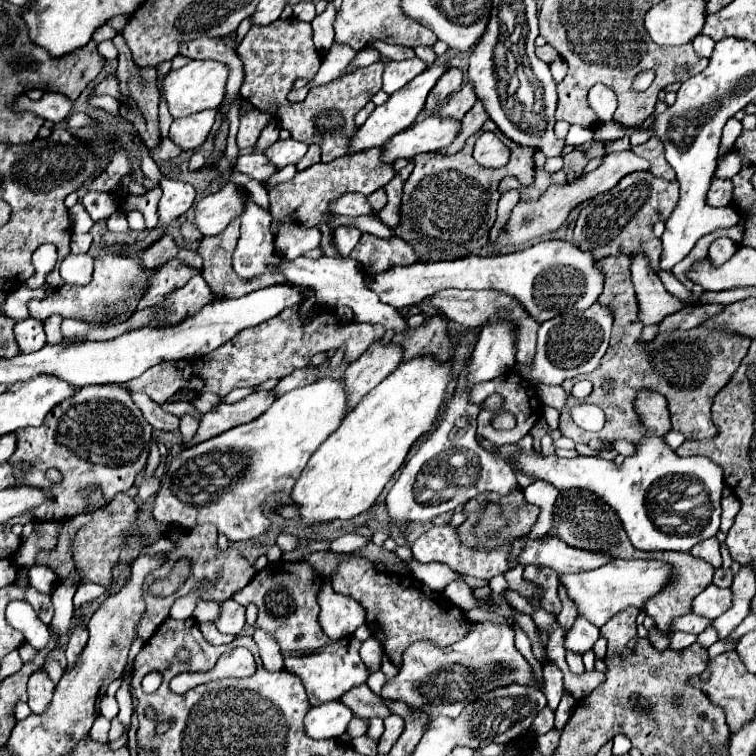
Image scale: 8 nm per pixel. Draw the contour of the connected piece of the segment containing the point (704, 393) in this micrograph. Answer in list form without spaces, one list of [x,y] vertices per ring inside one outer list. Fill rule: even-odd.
[[[629,255],[607,257],[597,261],[597,267],[605,277],[603,293],[599,295],[597,301],[613,313],[613,335],[609,349],[603,355],[601,367],[597,371],[575,379],[567,379],[561,385],[565,391],[571,391],[579,379],[589,379],[593,383],[593,391],[589,397],[577,399],[569,395],[561,411],[561,433],[565,437],[571,437],[575,443],[587,443],[591,439],[607,439],[607,441],[625,439],[631,443],[639,443],[647,433],[647,429],[643,427],[641,417],[635,413],[635,399],[639,391],[647,389],[647,391],[657,391],[667,399],[667,409],[671,413],[671,429],[683,433],[685,439],[711,439],[715,435],[715,425],[711,421],[713,397],[729,383],[731,375],[735,373],[735,367],[739,367],[741,359],[747,355],[751,339],[731,331],[697,327],[691,331],[683,331],[683,329],[663,331],[659,337],[655,337],[649,343],[639,341],[643,323],[639,319],[639,303],[631,283],[632,261]],[[605,377],[615,379],[615,389],[611,393],[605,393],[601,389]],[[579,403],[595,403],[605,411],[607,421],[599,433],[589,433],[575,425],[569,411]]]

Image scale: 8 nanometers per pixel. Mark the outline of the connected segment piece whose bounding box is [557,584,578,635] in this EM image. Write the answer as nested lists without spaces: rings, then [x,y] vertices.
[[[562,584],[558,586],[558,594],[563,606],[561,613],[557,616],[557,620],[564,629],[564,635],[566,635],[578,614],[575,604],[568,598],[566,589]]]

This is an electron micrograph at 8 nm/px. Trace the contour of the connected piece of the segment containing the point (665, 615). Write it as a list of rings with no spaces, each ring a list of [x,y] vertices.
[[[661,551],[661,553],[653,553],[657,559],[667,559],[669,563],[675,563],[675,567],[679,567],[679,571],[683,571],[683,575],[679,575],[679,579],[675,579],[675,583],[671,583],[671,587],[667,587],[667,591],[655,595],[655,599],[651,599],[651,603],[645,605],[647,609],[647,615],[651,615],[655,619],[655,625],[659,627],[659,631],[663,631],[665,635],[671,631],[671,621],[681,617],[681,615],[687,615],[691,613],[691,603],[693,599],[713,583],[713,567],[711,563],[703,561],[703,559],[697,559],[689,553],[667,553],[667,551]]]

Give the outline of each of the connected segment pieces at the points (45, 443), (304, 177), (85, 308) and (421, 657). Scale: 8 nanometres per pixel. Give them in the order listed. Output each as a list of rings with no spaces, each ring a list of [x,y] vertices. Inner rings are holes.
[[[87,385],[81,387],[71,399],[65,399],[47,415],[45,423],[39,427],[25,427],[17,431],[17,451],[13,459],[27,459],[35,463],[35,475],[23,485],[43,487],[45,491],[55,491],[55,499],[43,503],[35,511],[11,519],[7,525],[25,525],[37,521],[61,521],[71,519],[87,509],[85,487],[97,487],[103,493],[105,503],[111,503],[117,493],[125,493],[133,487],[137,475],[143,471],[149,445],[151,445],[151,425],[145,421],[143,413],[131,399],[131,391],[125,385]],[[47,469],[59,469],[61,481],[53,483],[47,479]]]
[[[371,147],[367,151],[343,155],[327,165],[317,163],[315,167],[309,167],[307,171],[299,171],[291,181],[279,185],[279,187],[269,187],[269,201],[271,201],[271,211],[275,217],[289,217],[293,221],[299,221],[305,227],[317,227],[323,233],[323,255],[337,257],[337,251],[331,247],[331,235],[333,229],[323,223],[323,217],[327,211],[327,203],[335,197],[339,197],[345,191],[359,191],[363,195],[371,195],[375,189],[381,189],[393,175],[395,169],[391,163],[381,161],[383,147]]]
[[[111,253],[99,255],[99,257],[95,257],[95,271],[93,271],[91,283],[87,283],[83,287],[63,285],[61,289],[55,289],[51,295],[47,295],[43,301],[37,301],[37,299],[29,301],[27,303],[29,315],[40,321],[40,315],[49,317],[49,315],[57,313],[61,317],[85,321],[89,325],[99,325],[109,315],[109,307],[139,301],[143,297],[143,293],[149,289],[149,281],[155,277],[157,271],[159,271],[159,267],[149,269],[149,267],[137,265],[137,259],[133,259],[133,257],[115,257]]]
[[[475,623],[469,631],[469,635],[449,647],[439,647],[435,643],[431,643],[429,639],[421,639],[411,643],[411,647],[405,649],[403,653],[403,663],[399,667],[399,673],[391,679],[385,681],[383,689],[381,689],[381,697],[389,699],[389,701],[403,701],[409,707],[427,713],[429,717],[457,717],[471,701],[479,699],[481,695],[497,689],[497,687],[507,687],[511,683],[517,685],[527,685],[527,687],[539,687],[537,677],[533,675],[533,667],[529,665],[529,661],[517,651],[515,647],[515,633],[511,627],[505,625],[495,625],[495,623]]]

